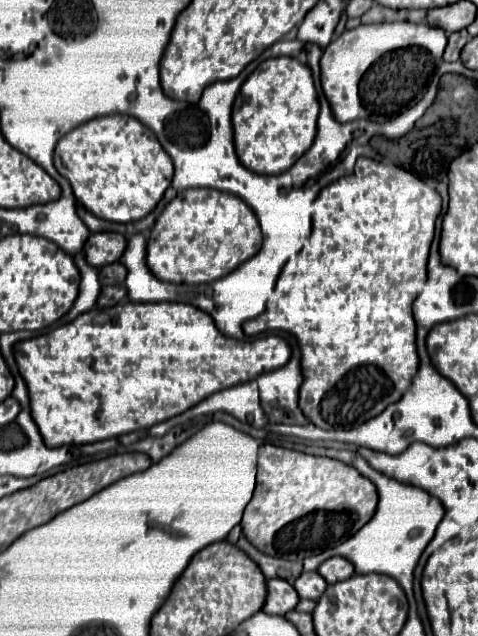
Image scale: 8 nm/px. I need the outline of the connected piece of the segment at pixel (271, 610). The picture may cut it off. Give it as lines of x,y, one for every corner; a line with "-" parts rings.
269,580
267,584
267,602
263,610
267,614
281,614
285,616
287,612
295,610
299,604
299,594
295,588
285,582
285,580

